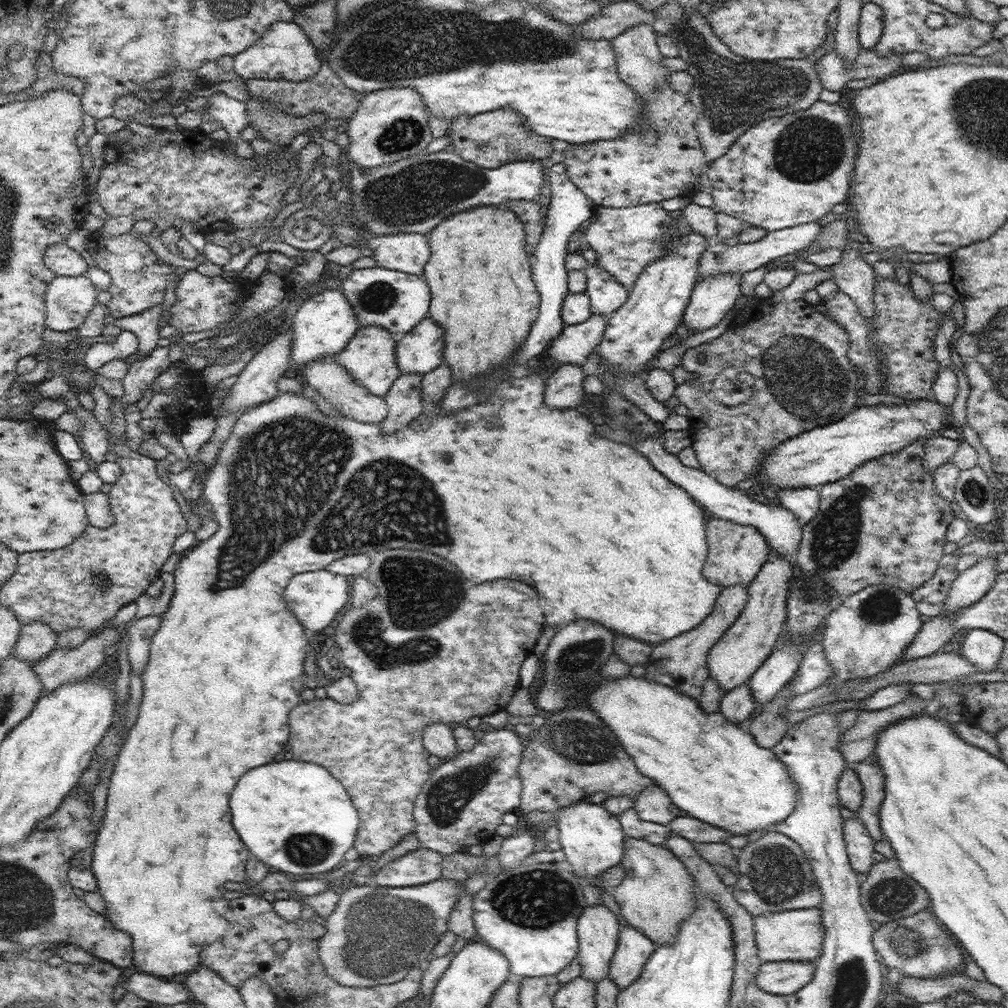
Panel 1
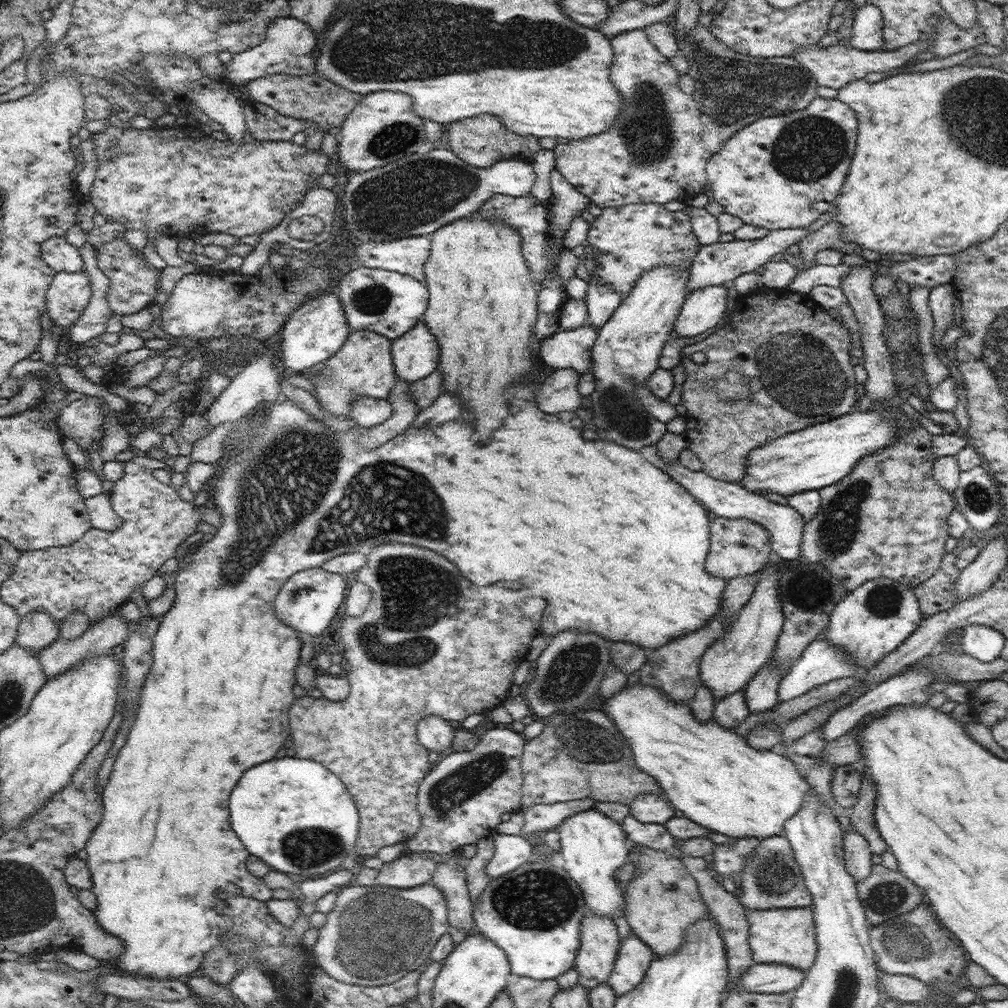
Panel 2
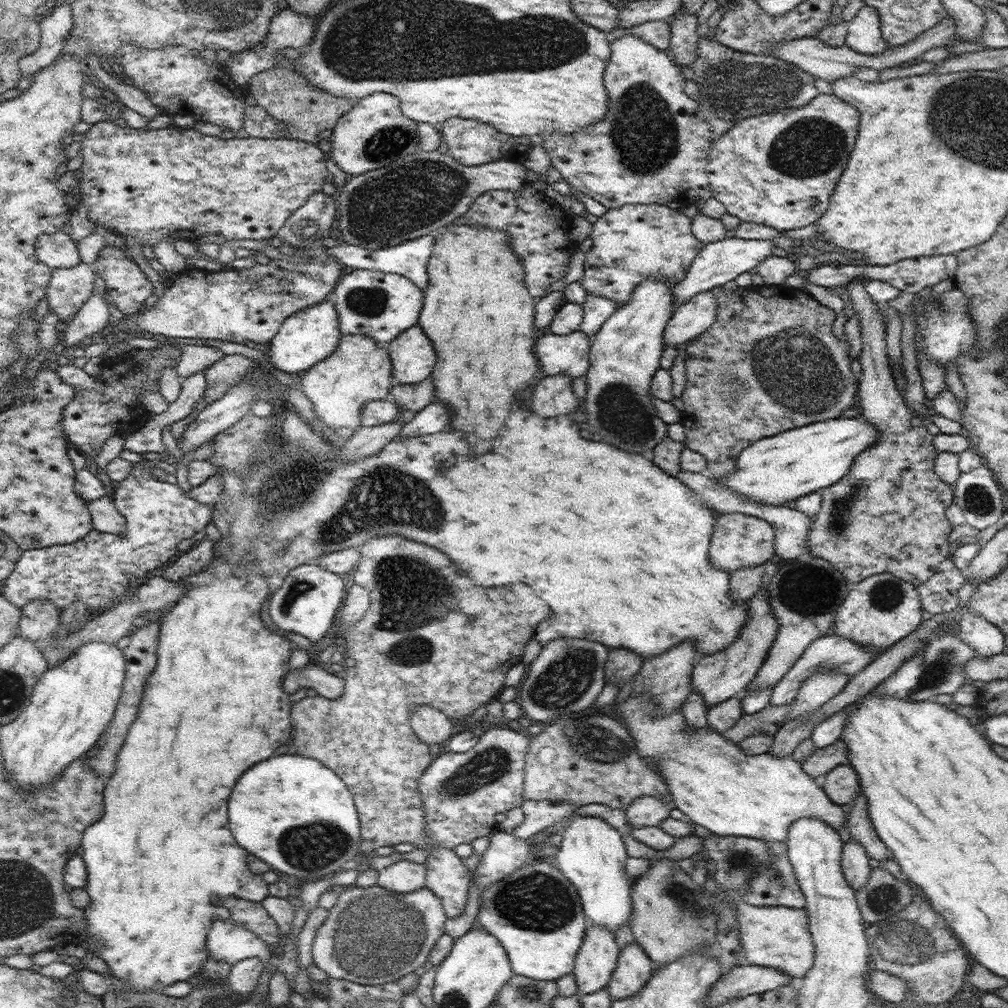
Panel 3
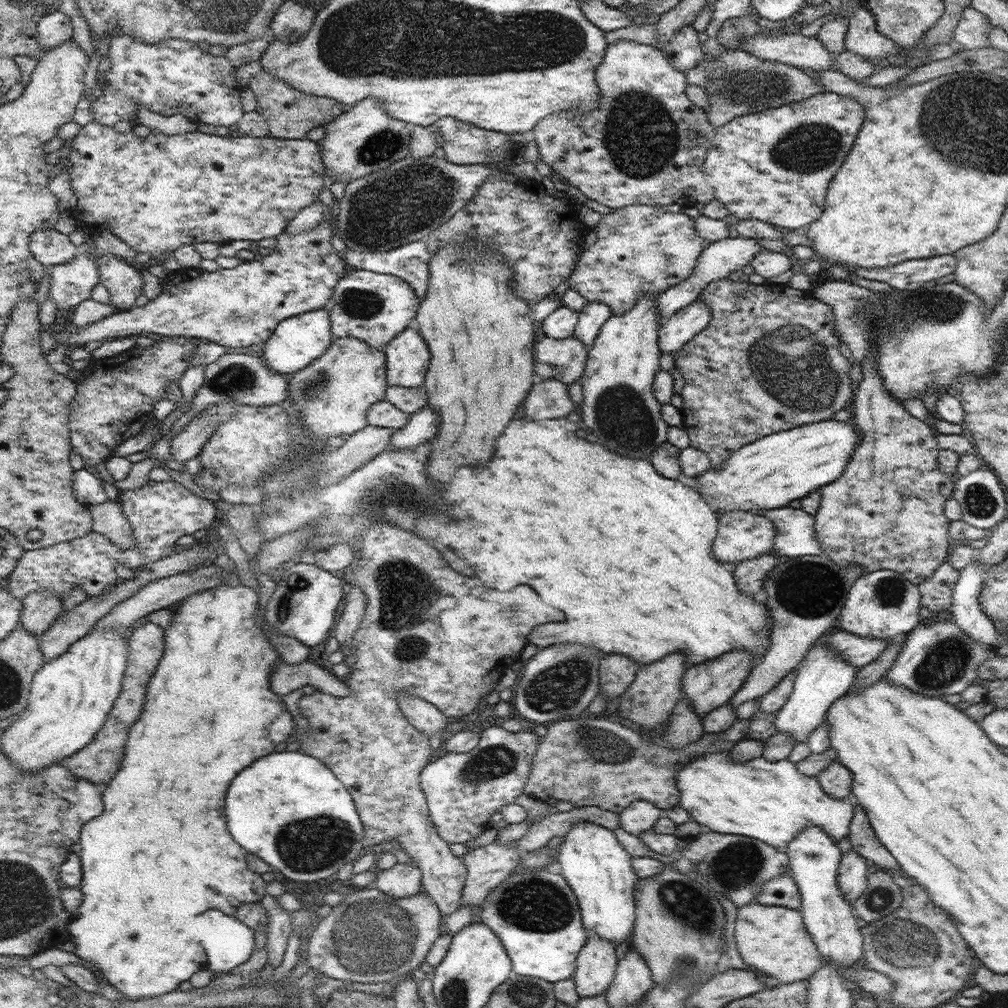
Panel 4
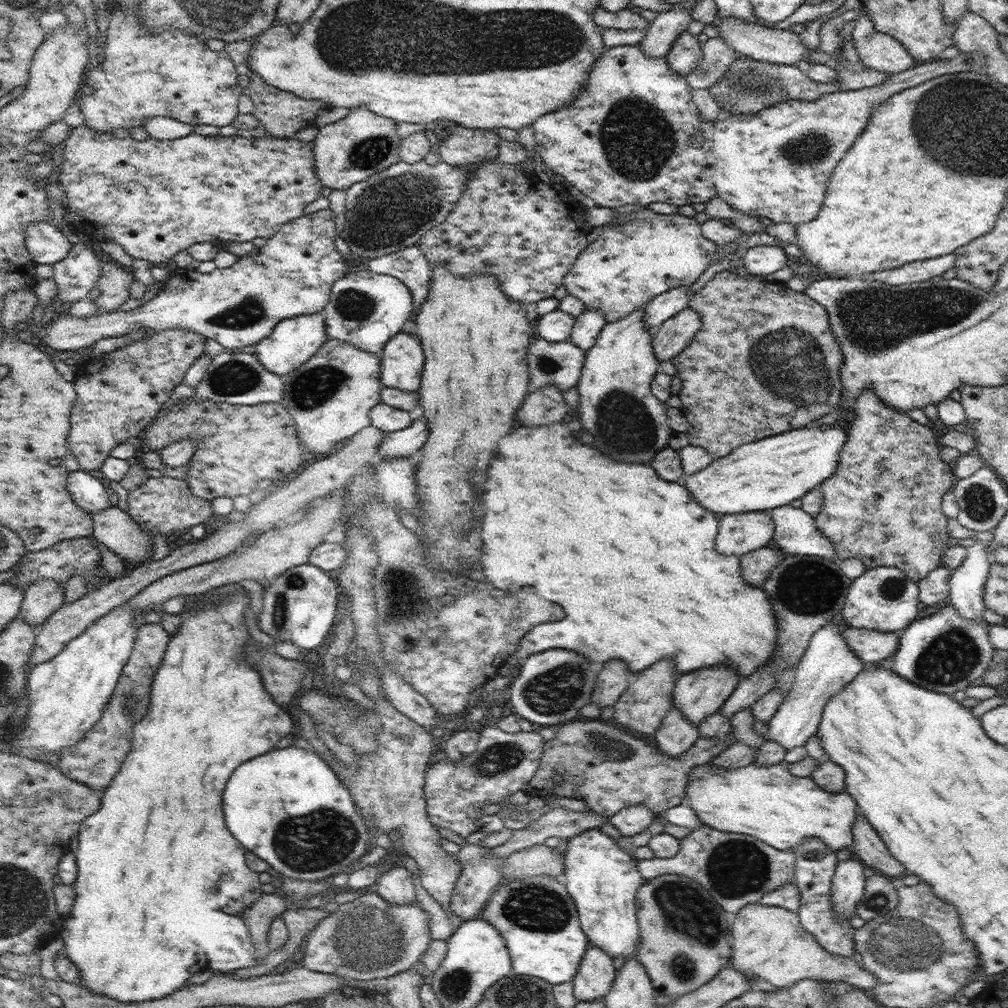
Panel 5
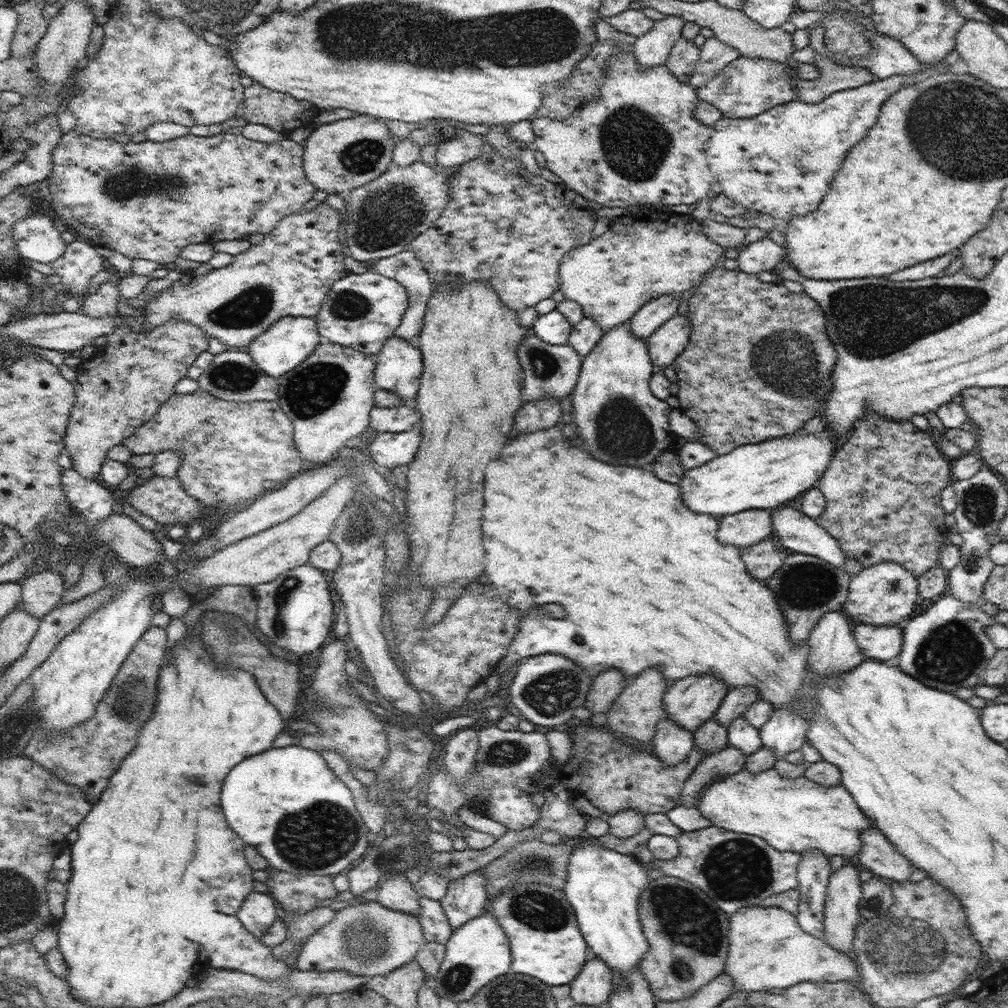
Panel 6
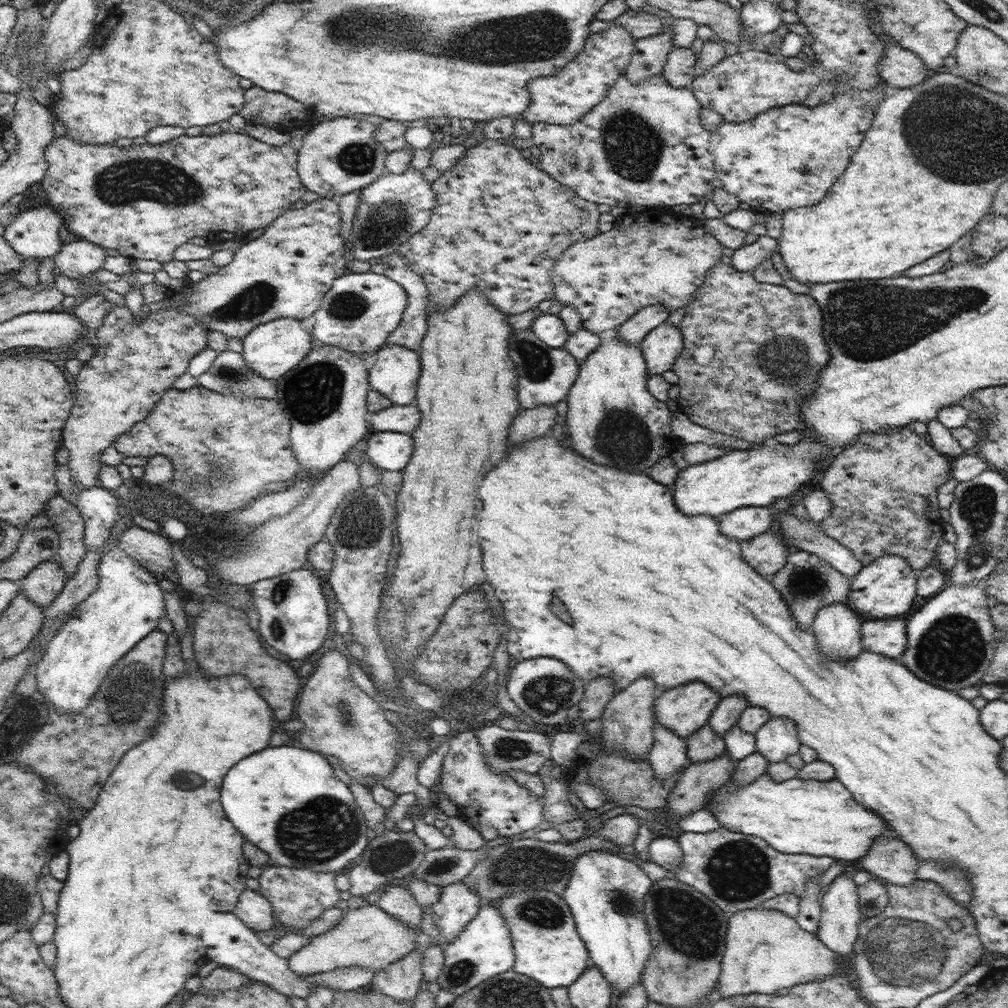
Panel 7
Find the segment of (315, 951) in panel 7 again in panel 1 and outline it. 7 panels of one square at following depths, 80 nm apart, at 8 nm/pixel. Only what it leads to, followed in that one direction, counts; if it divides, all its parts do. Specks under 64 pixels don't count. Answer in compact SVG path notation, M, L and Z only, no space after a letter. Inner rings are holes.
M436 879L423 885L390 887L360 885L339 896L337 907L326 918L324 936L319 938L319 957L328 976L346 987L373 987L402 980L422 960L434 958L433 948L449 930L449 916L465 890L464 880Z

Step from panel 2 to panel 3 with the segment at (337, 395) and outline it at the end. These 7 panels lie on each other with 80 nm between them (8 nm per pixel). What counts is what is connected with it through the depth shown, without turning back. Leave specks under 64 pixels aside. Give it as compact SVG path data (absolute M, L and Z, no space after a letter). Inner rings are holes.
M365 334L341 335L340 342L336 350L328 355L328 358L321 360L312 368L302 372L302 391L312 401L314 412L322 422L330 428L349 427L359 430L361 427L360 415L365 402L371 400L384 400L391 394L394 384L392 374L393 368L389 350L380 346L374 338Z

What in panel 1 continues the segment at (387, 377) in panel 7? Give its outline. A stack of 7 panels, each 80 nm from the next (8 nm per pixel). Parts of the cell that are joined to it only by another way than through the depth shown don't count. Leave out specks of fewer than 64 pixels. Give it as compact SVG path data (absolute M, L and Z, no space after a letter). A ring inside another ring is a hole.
M430 316L424 317L415 329L397 341L396 358L401 374L425 375L443 363L442 356L444 356L444 330Z

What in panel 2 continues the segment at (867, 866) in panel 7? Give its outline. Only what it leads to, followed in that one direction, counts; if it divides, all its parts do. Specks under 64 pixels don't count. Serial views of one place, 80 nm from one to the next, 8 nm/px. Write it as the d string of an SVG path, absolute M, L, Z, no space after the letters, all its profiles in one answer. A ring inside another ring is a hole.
M862 774L861 789L856 804L852 806L853 829L859 832L869 842L873 854L882 854L887 848L885 840L874 822L874 810L877 799L876 782Z

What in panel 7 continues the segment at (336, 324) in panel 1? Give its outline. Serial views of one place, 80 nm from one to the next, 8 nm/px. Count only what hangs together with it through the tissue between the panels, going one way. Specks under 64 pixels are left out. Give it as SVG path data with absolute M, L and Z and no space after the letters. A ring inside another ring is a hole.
M279 318L258 325L252 333L248 333L242 339L242 343L244 347L242 354L247 365L264 378L277 379L306 358L309 350L314 346L314 338L310 332L302 328L300 319Z

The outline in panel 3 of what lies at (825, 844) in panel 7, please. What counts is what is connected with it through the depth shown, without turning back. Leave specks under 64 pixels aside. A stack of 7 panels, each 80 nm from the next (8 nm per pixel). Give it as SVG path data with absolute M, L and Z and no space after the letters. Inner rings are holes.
M646 693L629 696L622 704L617 704L617 709L621 710L622 720L634 739L639 755L645 760L653 760L659 768L673 798L671 806L688 816L690 822L704 826L713 834L746 836L772 844L786 842L790 826L802 818L816 818L837 831L848 820L842 805L829 800L820 780L806 774L801 762L796 762L791 756L780 758L769 752L744 754L738 744L712 728L689 731L685 729L687 724L682 711L661 715L657 713L656 702Z

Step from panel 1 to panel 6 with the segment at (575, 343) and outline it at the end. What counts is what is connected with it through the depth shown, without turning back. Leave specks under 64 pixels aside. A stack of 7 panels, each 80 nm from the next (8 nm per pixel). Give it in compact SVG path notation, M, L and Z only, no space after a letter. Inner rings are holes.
M528 332L518 348L518 358L524 368L524 398L526 402L532 398L545 396L556 397L562 400L574 390L577 385L583 357L581 357L573 346L568 343L563 345L551 345L541 338Z

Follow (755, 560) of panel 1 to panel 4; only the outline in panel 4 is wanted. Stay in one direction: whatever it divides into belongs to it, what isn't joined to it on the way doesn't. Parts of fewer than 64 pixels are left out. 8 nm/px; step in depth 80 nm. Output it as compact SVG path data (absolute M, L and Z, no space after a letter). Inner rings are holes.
M733 510L719 513L719 525L712 552L718 561L734 566L747 559L756 559L760 554L775 552L776 547L775 523L759 512Z

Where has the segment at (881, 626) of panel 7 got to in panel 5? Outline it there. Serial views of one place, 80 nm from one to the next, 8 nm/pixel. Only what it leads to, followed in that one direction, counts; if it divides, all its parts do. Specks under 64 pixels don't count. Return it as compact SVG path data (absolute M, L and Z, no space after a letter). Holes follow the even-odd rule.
M845 626L842 634L851 651L866 665L878 663L892 656L899 645L896 632Z

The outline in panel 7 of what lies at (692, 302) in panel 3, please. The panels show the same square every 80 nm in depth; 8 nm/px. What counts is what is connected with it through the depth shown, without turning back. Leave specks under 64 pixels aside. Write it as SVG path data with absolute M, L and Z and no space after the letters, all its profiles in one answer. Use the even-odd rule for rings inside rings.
M664 322L647 334L639 347L643 352L650 376L662 375L671 368L682 352L683 334L678 326Z

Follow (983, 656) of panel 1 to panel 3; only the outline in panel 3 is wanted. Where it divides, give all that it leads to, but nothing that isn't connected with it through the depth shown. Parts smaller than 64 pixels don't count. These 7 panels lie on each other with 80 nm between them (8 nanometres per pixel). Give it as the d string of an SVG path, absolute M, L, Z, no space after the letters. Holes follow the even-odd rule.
M970 578L960 587L958 598L958 622L960 624L960 638L971 648L975 650L978 656L994 656L1004 652L1004 633L984 617L976 615L976 612L968 609L968 602L975 594L974 589L977 586L970 583Z

